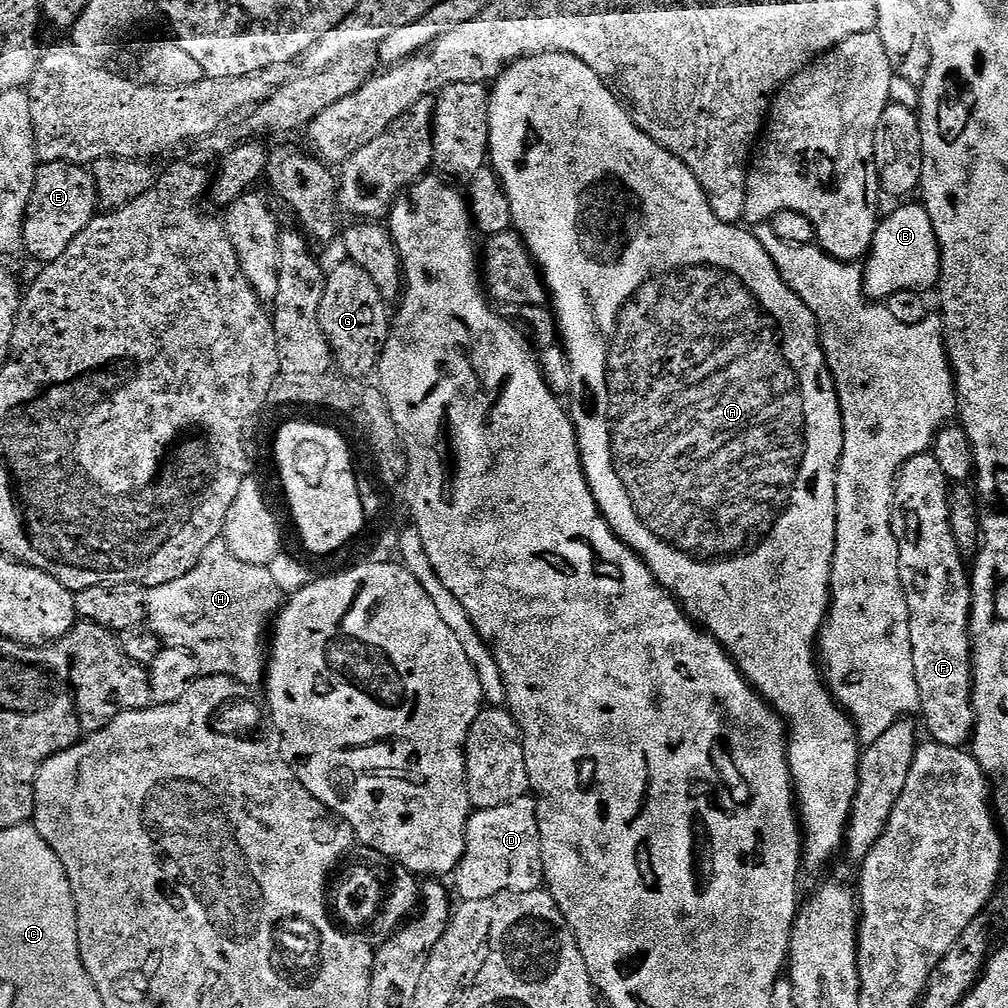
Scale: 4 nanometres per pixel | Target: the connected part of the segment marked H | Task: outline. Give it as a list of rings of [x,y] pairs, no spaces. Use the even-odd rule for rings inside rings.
[[[221,538],[215,540],[204,551],[194,570],[190,570],[174,582],[166,582],[157,588],[147,589],[146,624],[160,639],[161,645],[186,650],[207,675],[233,676],[244,685],[245,689],[252,690],[252,687],[266,676],[266,648],[265,645],[264,648],[260,645],[264,623],[267,622],[268,615],[270,620],[281,604],[281,590],[271,578],[267,567],[234,558],[227,542]]]

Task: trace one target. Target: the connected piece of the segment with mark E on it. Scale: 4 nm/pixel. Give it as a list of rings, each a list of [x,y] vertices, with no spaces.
[[[41,163],[36,170],[36,181],[32,197],[28,203],[28,212],[24,215],[24,238],[22,247],[40,260],[41,265],[54,262],[66,254],[66,246],[82,234],[82,230],[97,215],[96,187],[91,171],[79,164]]]

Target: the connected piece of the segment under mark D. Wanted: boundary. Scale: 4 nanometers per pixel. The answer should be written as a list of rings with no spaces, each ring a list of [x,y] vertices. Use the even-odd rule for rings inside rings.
[[[531,795],[506,806],[473,811],[464,827],[464,853],[454,873],[464,900],[481,900],[500,892],[534,892],[544,884],[544,866],[540,863],[540,824],[536,820],[536,801]]]

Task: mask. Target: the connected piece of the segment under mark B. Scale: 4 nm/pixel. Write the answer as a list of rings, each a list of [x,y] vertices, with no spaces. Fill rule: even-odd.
[[[904,202],[901,208],[896,208],[888,217],[881,219],[876,225],[876,233],[872,239],[872,249],[869,250],[866,257],[866,265],[868,264],[868,272],[866,268],[866,292],[873,301],[884,302],[890,294],[898,294],[902,290],[910,290],[911,292],[918,292],[921,290],[929,290],[928,288],[935,289],[940,279],[940,244],[936,241],[934,234],[934,226],[930,222],[930,214],[924,209],[923,203],[916,202],[916,204],[908,204],[912,202]]]

